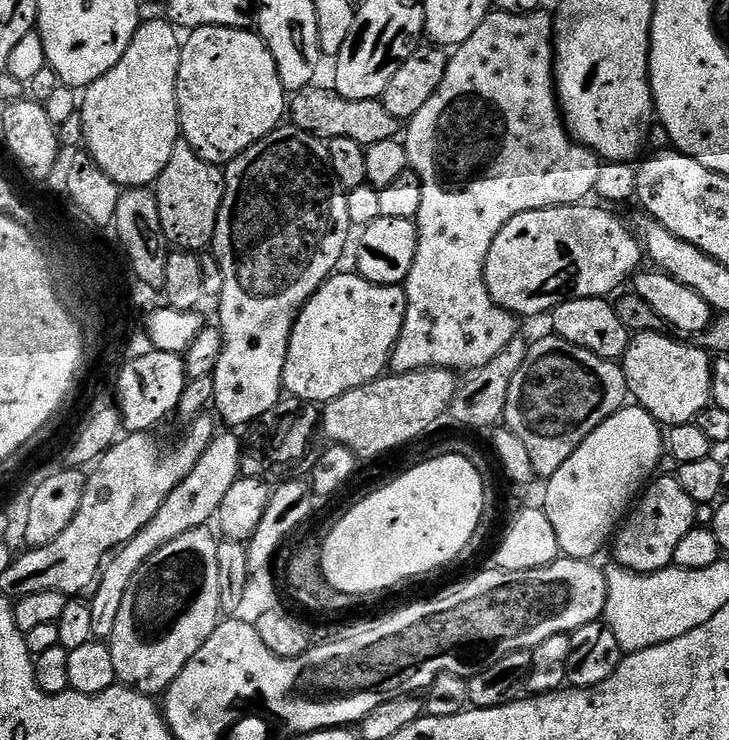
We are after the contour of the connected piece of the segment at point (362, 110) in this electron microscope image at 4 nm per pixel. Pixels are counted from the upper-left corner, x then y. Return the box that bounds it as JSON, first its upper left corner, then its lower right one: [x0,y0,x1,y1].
[290,86,398,145]

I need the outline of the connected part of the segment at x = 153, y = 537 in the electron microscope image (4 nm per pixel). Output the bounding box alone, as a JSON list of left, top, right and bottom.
[90,430,241,642]

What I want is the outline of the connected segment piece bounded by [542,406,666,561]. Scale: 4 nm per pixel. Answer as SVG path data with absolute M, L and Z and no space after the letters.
M625 406L606 418L606 422L558 466L554 475L547 477L548 489L544 492L542 507L567 559L591 561L596 558L592 556L599 554L607 540L609 543L613 539L638 493L653 479L659 458L665 452L666 440L656 419L645 408Z

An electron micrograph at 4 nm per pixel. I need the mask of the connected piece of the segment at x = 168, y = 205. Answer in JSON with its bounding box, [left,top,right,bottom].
[154,142,224,254]

